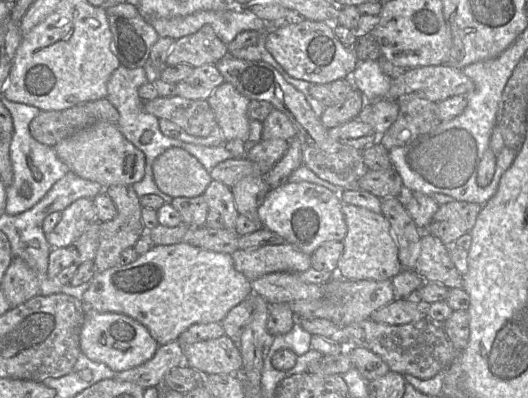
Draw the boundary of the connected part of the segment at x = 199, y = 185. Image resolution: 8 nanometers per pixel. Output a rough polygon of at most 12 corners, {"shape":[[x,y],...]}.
{"shape":[[180,147],[161,153],[154,181],[171,198],[202,195],[212,181]]}

